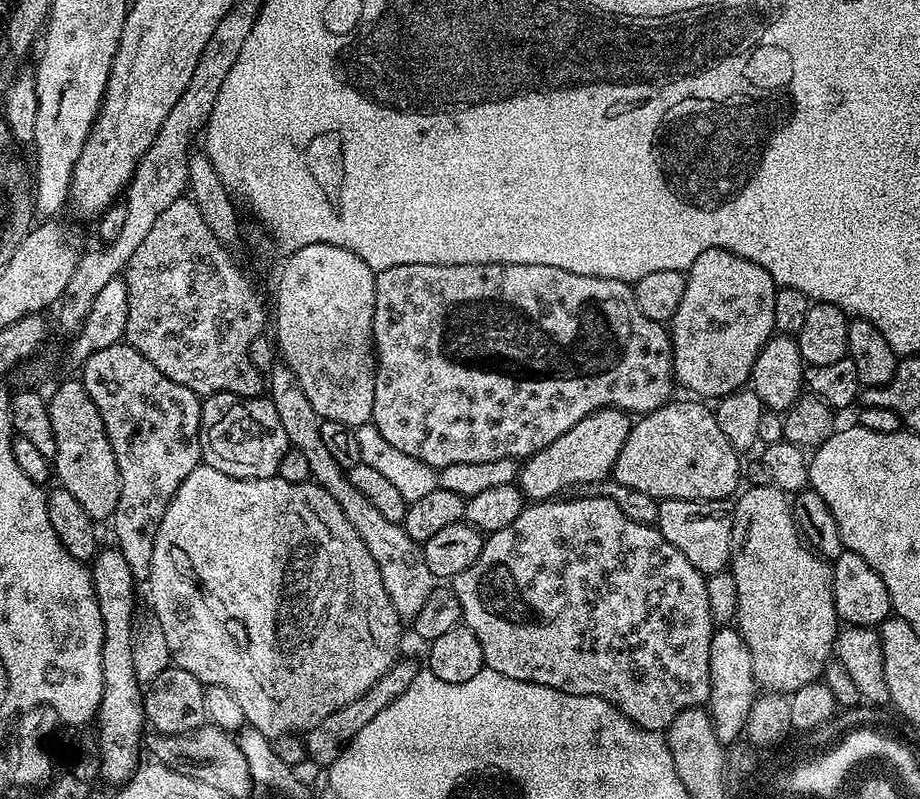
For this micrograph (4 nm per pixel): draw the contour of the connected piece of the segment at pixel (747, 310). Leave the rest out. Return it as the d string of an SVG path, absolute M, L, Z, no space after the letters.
M711 248L702 254L698 254L698 258L694 258L694 262L686 269L684 277L686 282L686 290L682 290L682 302L678 302L678 310L674 310L670 321L670 335L672 337L672 374L677 385L680 384L684 388L689 388L691 395L696 398L708 398L704 396L712 396L711 398L719 398L721 396L729 396L731 392L736 392L739 388L745 387L752 379L752 371L754 370L754 362L758 359L758 354L762 350L762 346L776 332L776 323L774 322L774 298L776 297L776 289L778 285L774 282L774 278L770 278L770 274L762 266L758 266L754 262L750 262L746 258L742 258L738 254L734 254L730 250L722 250L721 248Z

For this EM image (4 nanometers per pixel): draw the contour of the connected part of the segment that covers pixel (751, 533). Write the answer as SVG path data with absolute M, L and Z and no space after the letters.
M768 482L763 483L758 485L757 488L746 489L747 487L745 487L735 497L735 500L737 499L736 504L734 503L732 508L732 558L730 571L734 574L734 582L738 585L738 610L736 611L734 624L746 642L746 650L750 650L750 662L754 662L754 678L757 685L772 694L791 694L791 692L798 690L802 686L817 683L823 677L824 668L828 661L833 659L834 656L838 617L834 606L834 594L832 593L832 570L829 561L805 545L800 535L800 529L796 527L792 517L792 505L789 497L781 488L777 488Z

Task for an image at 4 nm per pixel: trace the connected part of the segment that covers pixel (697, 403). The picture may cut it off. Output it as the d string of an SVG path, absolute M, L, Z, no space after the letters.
M673 399L658 410L643 413L633 423L616 465L612 467L612 476L622 487L653 496L656 502L727 501L741 487L741 453L726 442L726 434L722 434L718 426L715 411L699 399L687 399Z

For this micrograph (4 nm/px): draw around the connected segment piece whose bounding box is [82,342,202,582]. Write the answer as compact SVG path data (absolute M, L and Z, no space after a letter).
M126 342L106 346L106 350L98 350L83 361L82 379L86 386L86 394L94 398L94 406L98 406L98 414L102 414L102 422L106 426L106 434L110 438L110 446L114 450L114 462L118 462L118 506L114 510L110 527L116 535L115 547L120 549L122 558L126 558L126 566L130 566L130 574L136 581L147 581L150 574L150 558L154 554L154 538L158 534L158 526L162 522L162 514L166 514L166 506L170 506L170 498L190 478L190 470L202 463L200 455L200 406L201 397L186 386L178 386L178 382L170 382L154 362L146 362L138 350L134 350Z

